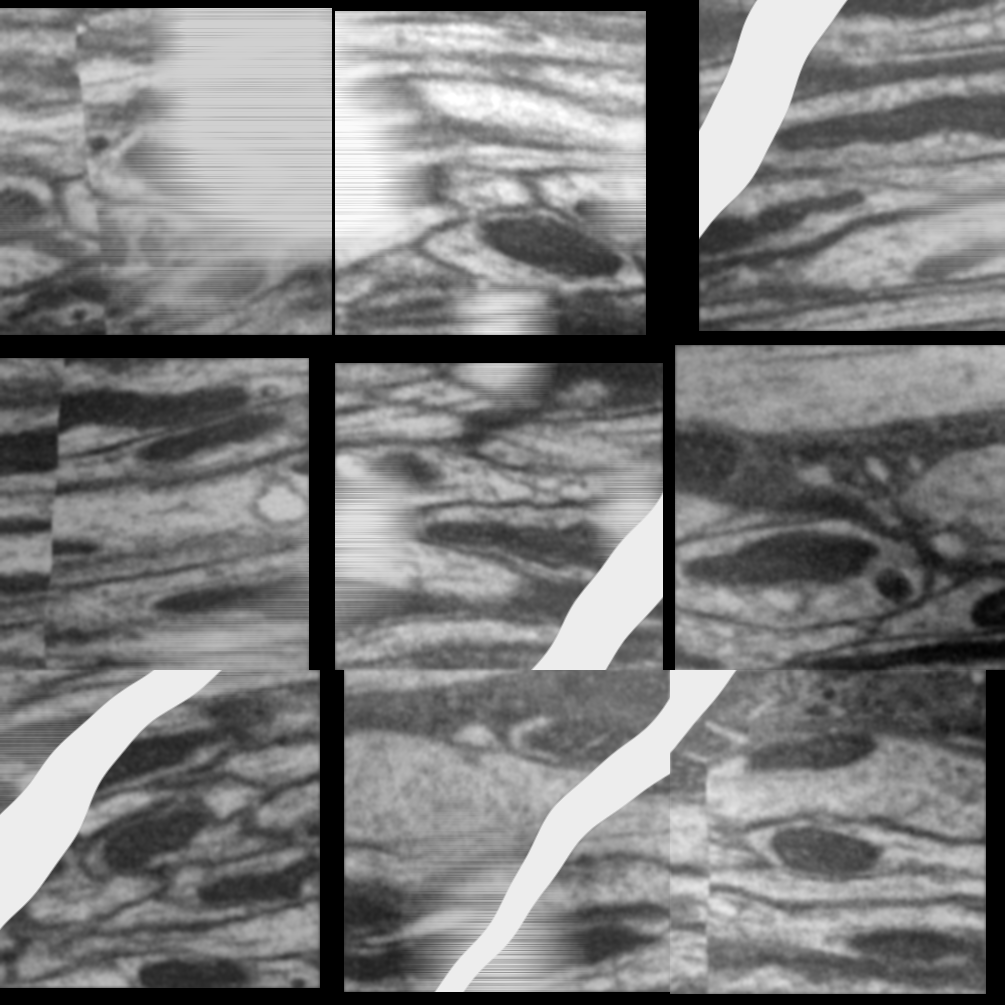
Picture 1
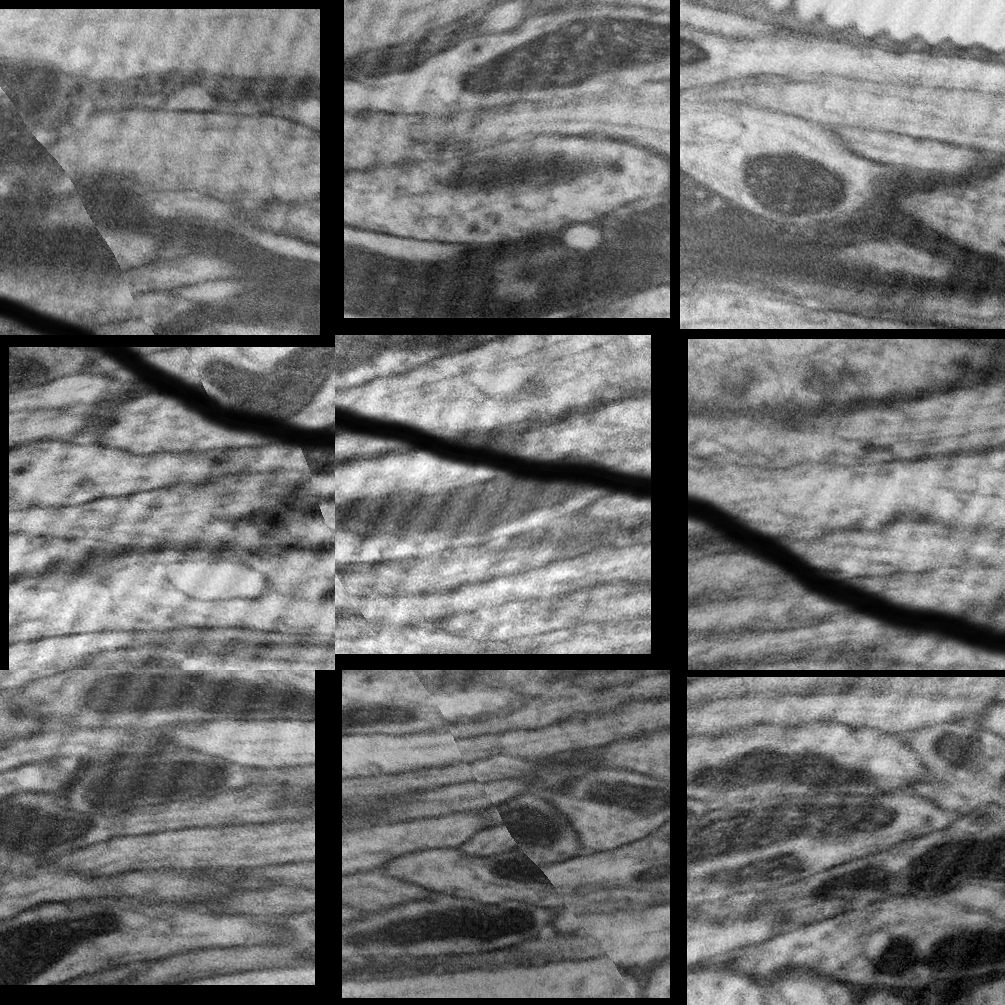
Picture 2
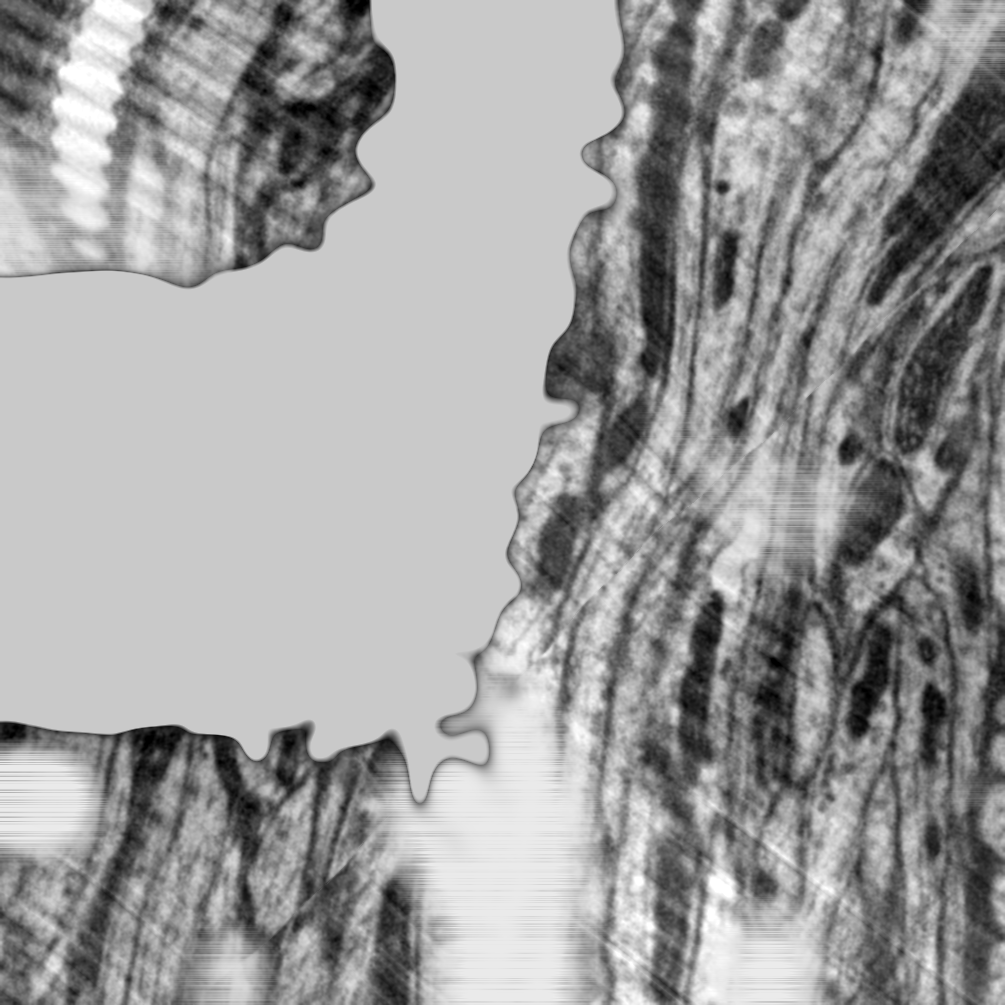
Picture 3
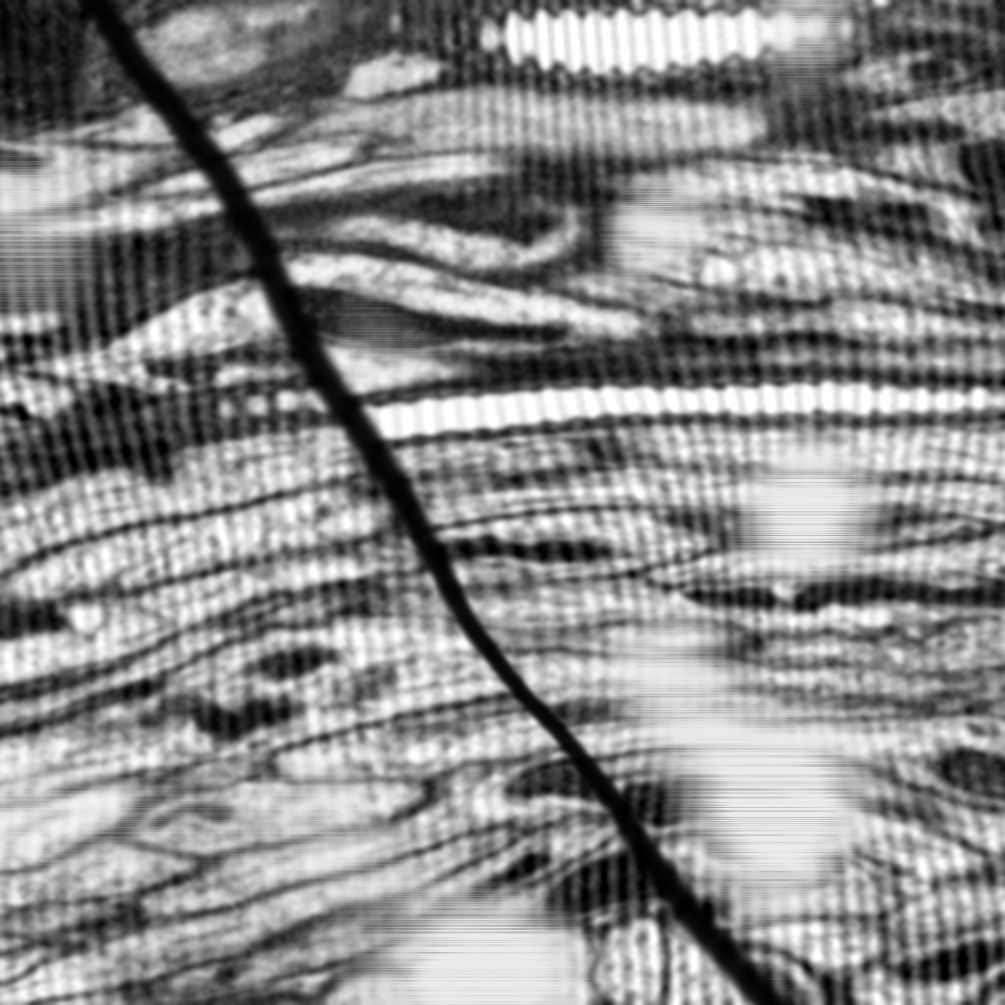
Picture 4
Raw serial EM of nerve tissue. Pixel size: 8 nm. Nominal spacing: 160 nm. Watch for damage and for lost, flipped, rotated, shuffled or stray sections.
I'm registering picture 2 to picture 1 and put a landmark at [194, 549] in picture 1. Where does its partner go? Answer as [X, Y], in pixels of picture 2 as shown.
[884, 544]

